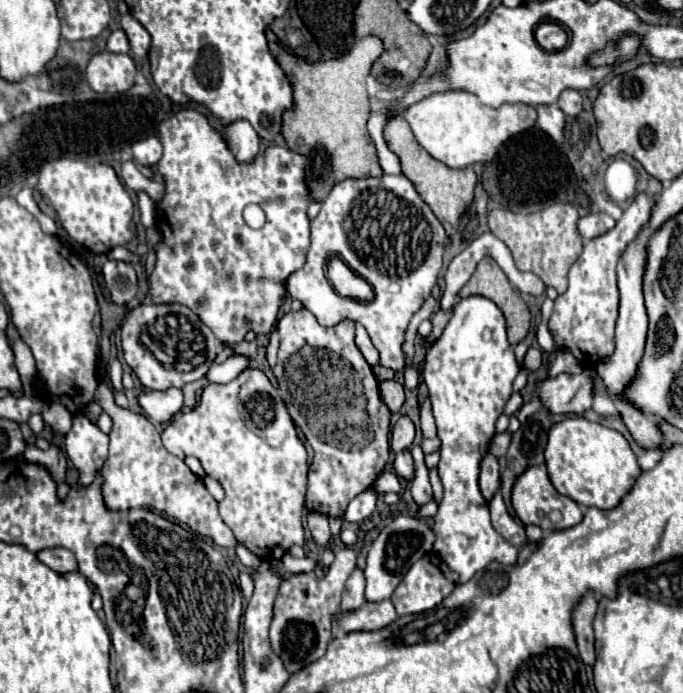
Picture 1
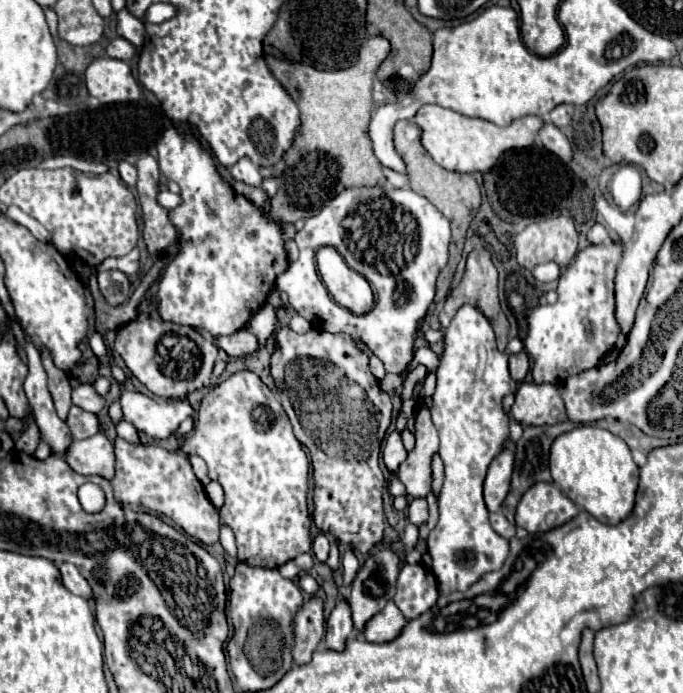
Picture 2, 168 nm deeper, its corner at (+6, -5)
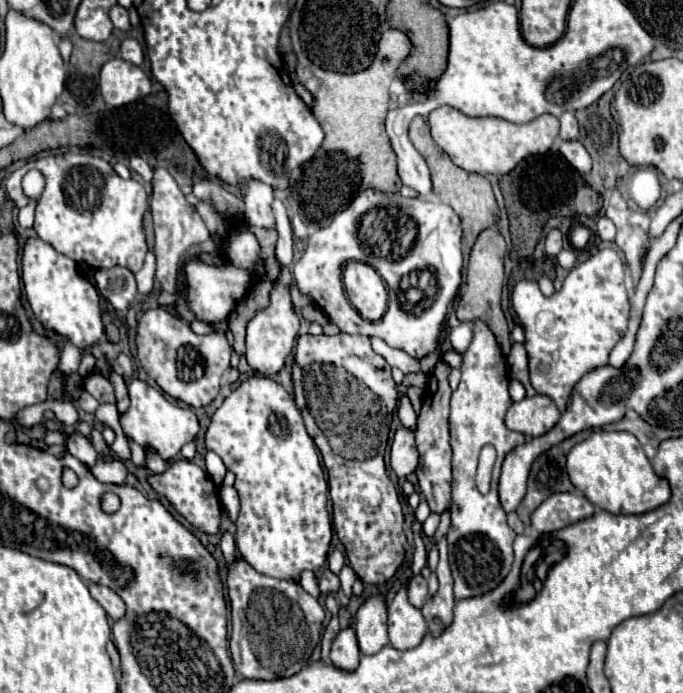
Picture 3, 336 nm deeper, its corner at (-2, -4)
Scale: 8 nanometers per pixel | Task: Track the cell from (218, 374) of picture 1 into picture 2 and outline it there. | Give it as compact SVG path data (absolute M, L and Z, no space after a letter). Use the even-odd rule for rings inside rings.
M123 390L119 402L123 408L123 418L131 422L139 432L145 432L157 440L167 438L187 416L193 414L187 398L153 400L135 390Z

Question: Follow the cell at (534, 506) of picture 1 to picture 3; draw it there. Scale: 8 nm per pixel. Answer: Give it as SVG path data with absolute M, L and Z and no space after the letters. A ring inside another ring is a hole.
M555 493L535 509L531 525L539 533L553 533L591 517L593 511L595 507L591 501L581 493Z

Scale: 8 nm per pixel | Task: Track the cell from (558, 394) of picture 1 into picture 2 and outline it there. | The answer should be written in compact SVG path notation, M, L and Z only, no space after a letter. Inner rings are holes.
M523 382L515 394L511 416L521 424L537 424L537 426L567 420L559 386Z

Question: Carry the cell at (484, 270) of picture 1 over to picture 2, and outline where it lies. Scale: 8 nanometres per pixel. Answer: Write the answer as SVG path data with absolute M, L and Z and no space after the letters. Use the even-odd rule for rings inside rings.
M473 250L467 258L467 272L463 274L463 280L459 282L459 286L455 290L449 292L447 300L445 300L445 306L443 310L439 312L439 324L443 328L449 326L451 318L455 316L455 312L463 306L463 304L471 304L475 308L479 308L491 322L493 330L495 330L495 336L497 336L497 346L501 352L505 352L507 348L507 340L509 340L509 322L501 310L501 304L499 304L499 286L497 286L497 270L491 262L491 254L487 250Z

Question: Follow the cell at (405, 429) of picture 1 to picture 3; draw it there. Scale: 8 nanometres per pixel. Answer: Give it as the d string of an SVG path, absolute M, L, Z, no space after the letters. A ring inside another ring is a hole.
M399 427L391 443L391 469L399 479L405 479L417 469L419 453L415 447L415 431Z

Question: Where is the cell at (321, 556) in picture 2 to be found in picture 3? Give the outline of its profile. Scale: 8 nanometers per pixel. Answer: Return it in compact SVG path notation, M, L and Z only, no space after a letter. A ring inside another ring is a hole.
M333 549L333 551L329 553L329 557L327 557L327 565L329 565L329 569L331 569L333 573L339 573L341 567L345 565L345 557L343 557L343 553L337 551L337 549Z

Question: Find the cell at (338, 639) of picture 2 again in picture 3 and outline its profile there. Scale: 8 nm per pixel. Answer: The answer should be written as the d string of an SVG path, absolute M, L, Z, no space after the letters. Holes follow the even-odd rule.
M351 627L343 629L337 639L333 641L333 647L331 647L331 665L341 669L341 671L355 671L357 665L359 665L359 645L357 645L357 637L355 637L355 631Z

